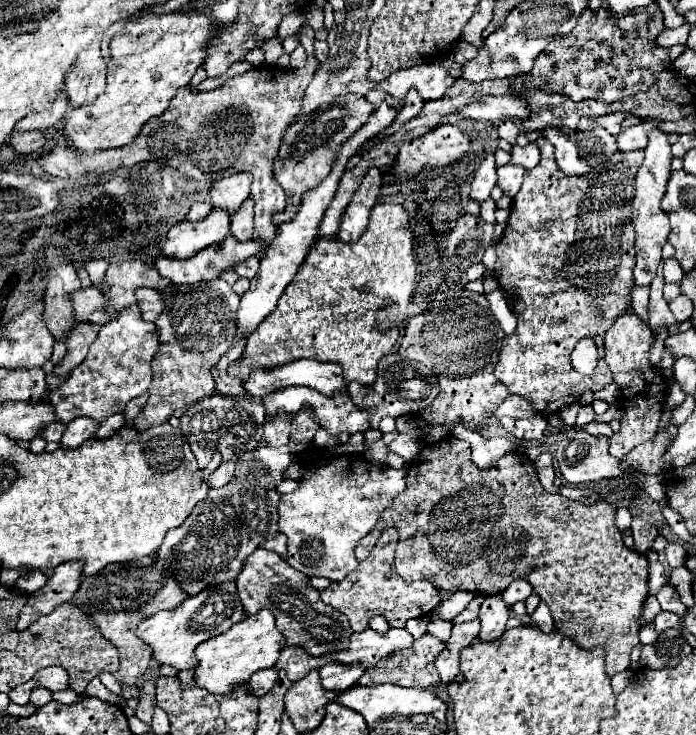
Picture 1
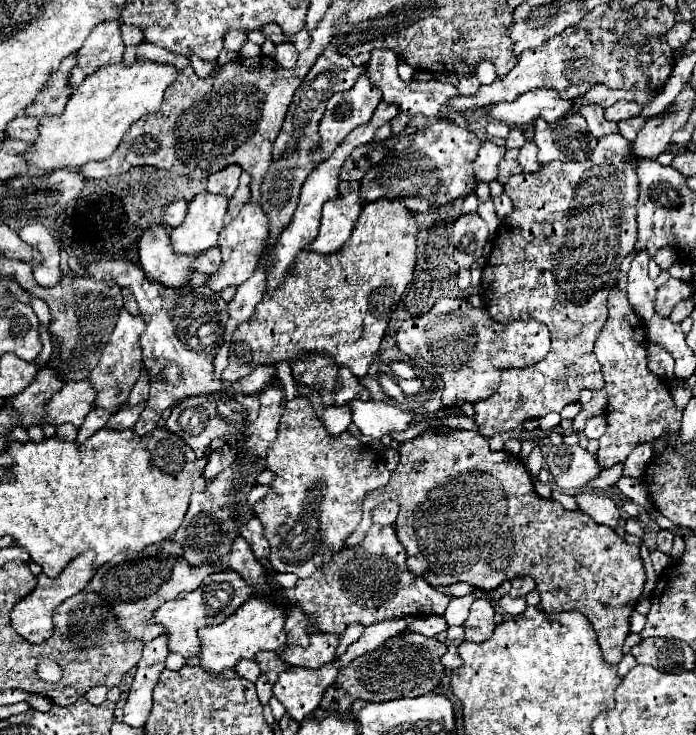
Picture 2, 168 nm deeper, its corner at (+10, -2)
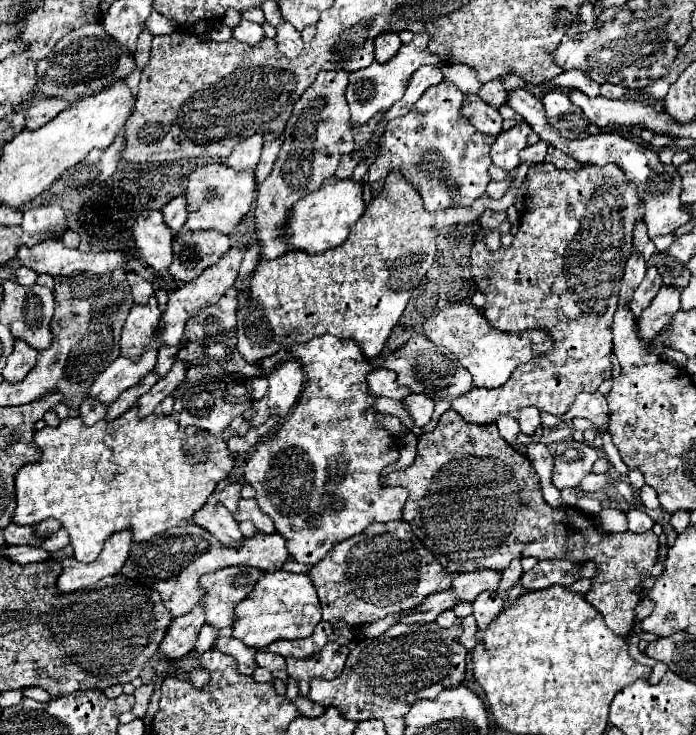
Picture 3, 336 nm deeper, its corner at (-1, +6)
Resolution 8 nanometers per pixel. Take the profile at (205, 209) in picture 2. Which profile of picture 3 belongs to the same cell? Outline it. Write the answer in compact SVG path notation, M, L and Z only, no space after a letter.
M205 164L189 174L187 180L187 210L189 218L185 222L191 230L215 230L223 234L231 234L237 224L249 214L257 196L257 182L253 170L235 172L225 164Z

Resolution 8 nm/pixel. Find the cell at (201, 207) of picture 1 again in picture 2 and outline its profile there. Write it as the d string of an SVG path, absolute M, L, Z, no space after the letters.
M176 200L176 202L172 202L172 204L168 206L166 214L164 214L164 224L176 228L178 224L184 222L186 212L188 212L188 202L184 202L184 200Z

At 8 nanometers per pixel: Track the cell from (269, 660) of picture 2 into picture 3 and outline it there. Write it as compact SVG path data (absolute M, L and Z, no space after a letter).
M257 652L255 662L257 662L257 666L263 666L271 672L285 668L285 658L279 656L279 654L271 654L271 652Z

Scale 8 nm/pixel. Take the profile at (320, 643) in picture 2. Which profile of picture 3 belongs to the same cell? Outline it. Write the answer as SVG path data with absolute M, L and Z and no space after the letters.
M319 622L315 626L315 632L307 638L299 638L299 640L275 640L263 648L259 648L261 652L275 652L275 654L281 654L281 656L295 656L295 658L301 658L301 656L311 656L315 652L319 652L331 638L331 632L333 632L333 626L327 624L327 622Z

